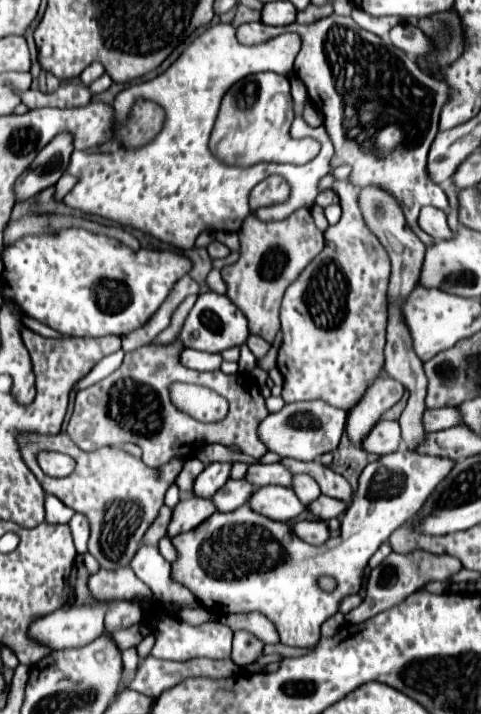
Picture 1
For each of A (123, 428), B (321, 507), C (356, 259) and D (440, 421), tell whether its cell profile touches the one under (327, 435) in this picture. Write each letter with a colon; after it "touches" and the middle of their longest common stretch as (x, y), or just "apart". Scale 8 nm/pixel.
A: touches (259, 435)
B: apart
C: touches (320, 399)
D: apart

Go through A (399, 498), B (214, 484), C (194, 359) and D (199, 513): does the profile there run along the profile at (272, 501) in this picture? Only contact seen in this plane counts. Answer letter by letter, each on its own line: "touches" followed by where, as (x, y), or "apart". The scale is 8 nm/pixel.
A: touches (267, 516)
B: apart
C: apart
D: apart

